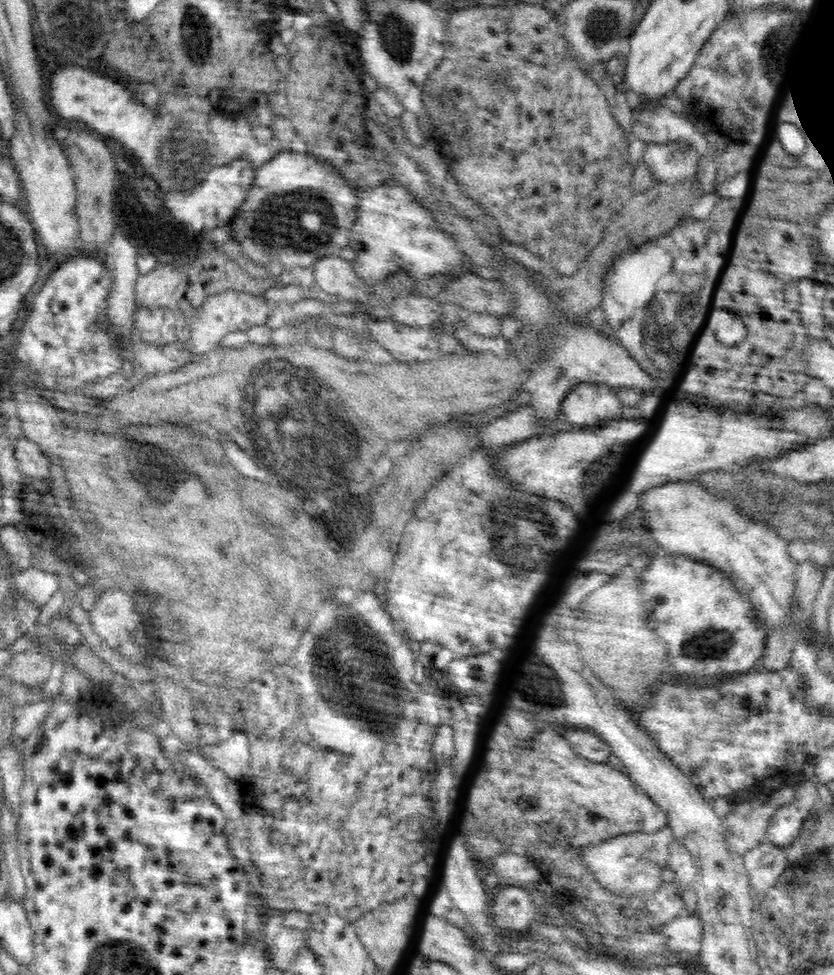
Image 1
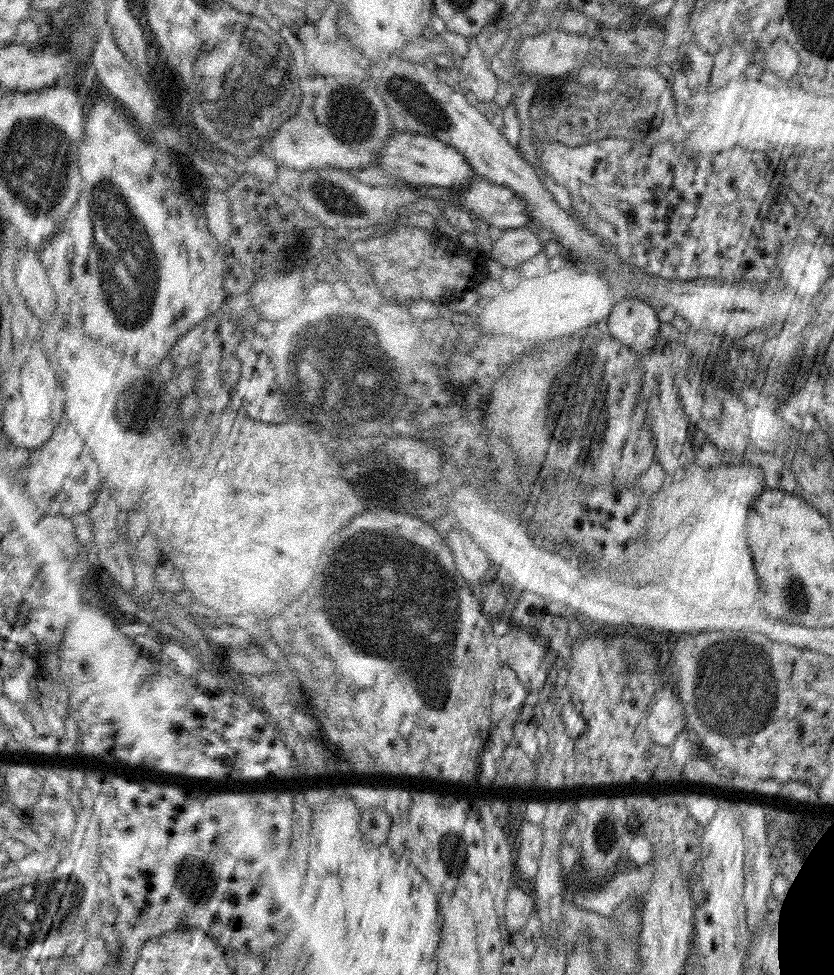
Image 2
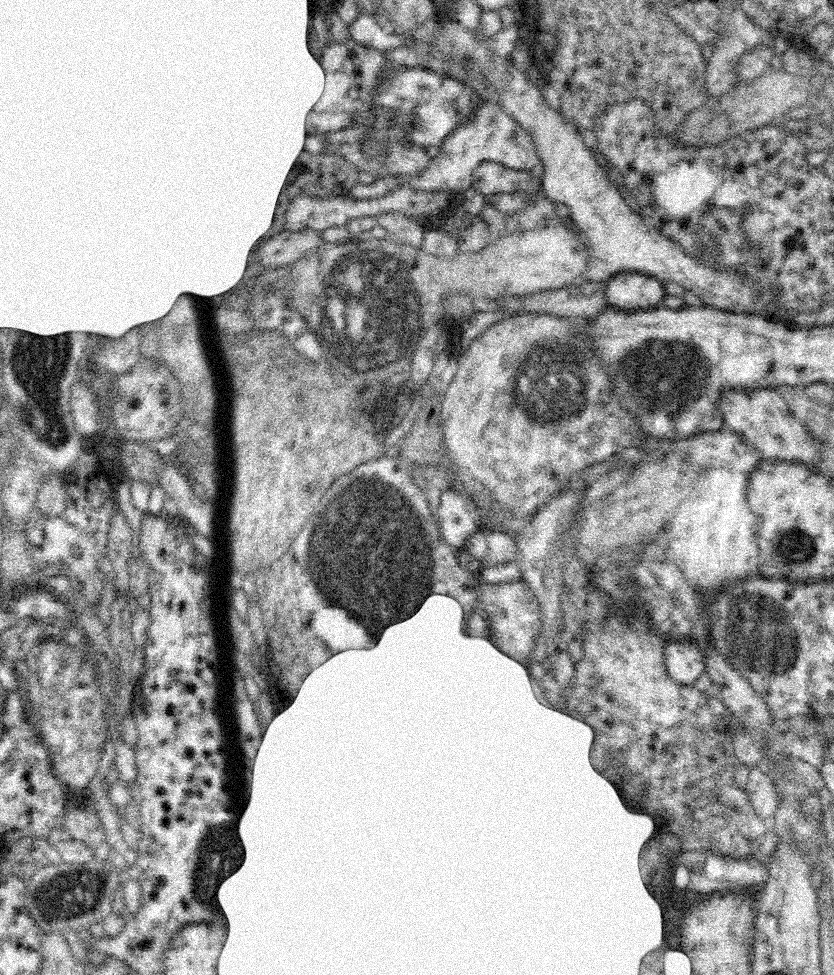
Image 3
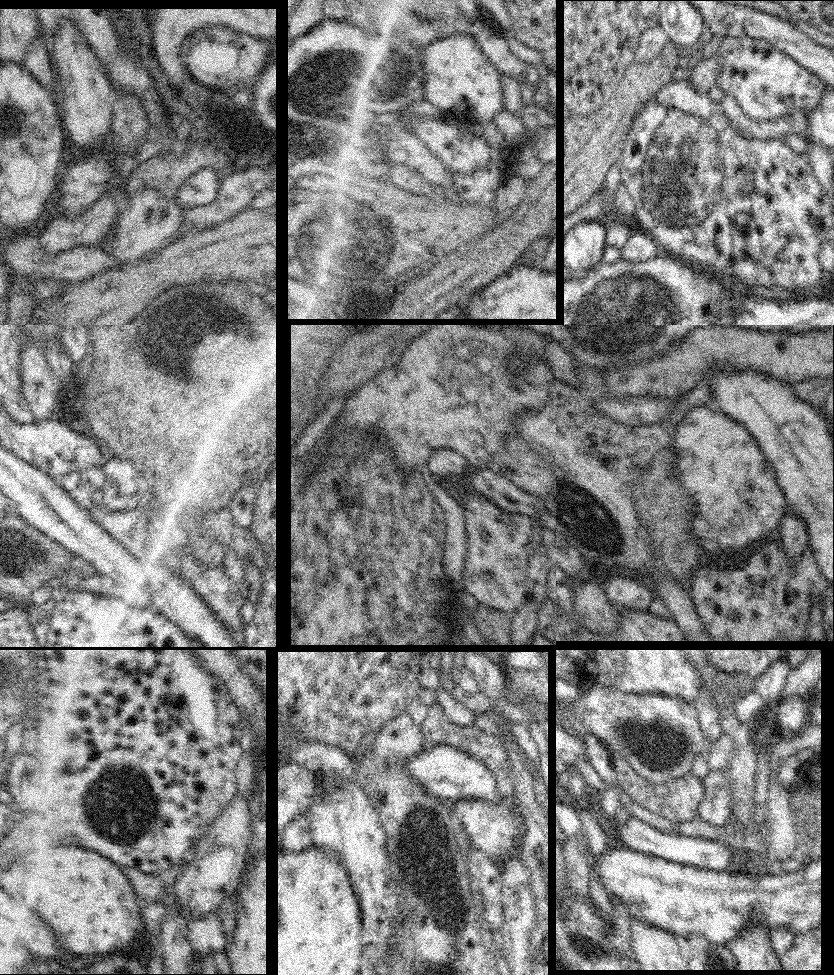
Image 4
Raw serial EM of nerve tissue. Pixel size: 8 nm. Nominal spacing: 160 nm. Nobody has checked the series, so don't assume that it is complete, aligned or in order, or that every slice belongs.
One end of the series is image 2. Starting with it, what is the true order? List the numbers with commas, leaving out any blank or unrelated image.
2, 3, 1, 4

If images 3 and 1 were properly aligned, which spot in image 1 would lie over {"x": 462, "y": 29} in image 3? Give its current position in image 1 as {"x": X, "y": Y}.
{"x": 372, "y": 118}

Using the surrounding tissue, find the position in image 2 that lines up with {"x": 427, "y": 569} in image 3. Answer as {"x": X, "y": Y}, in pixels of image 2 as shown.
{"x": 450, "y": 622}

